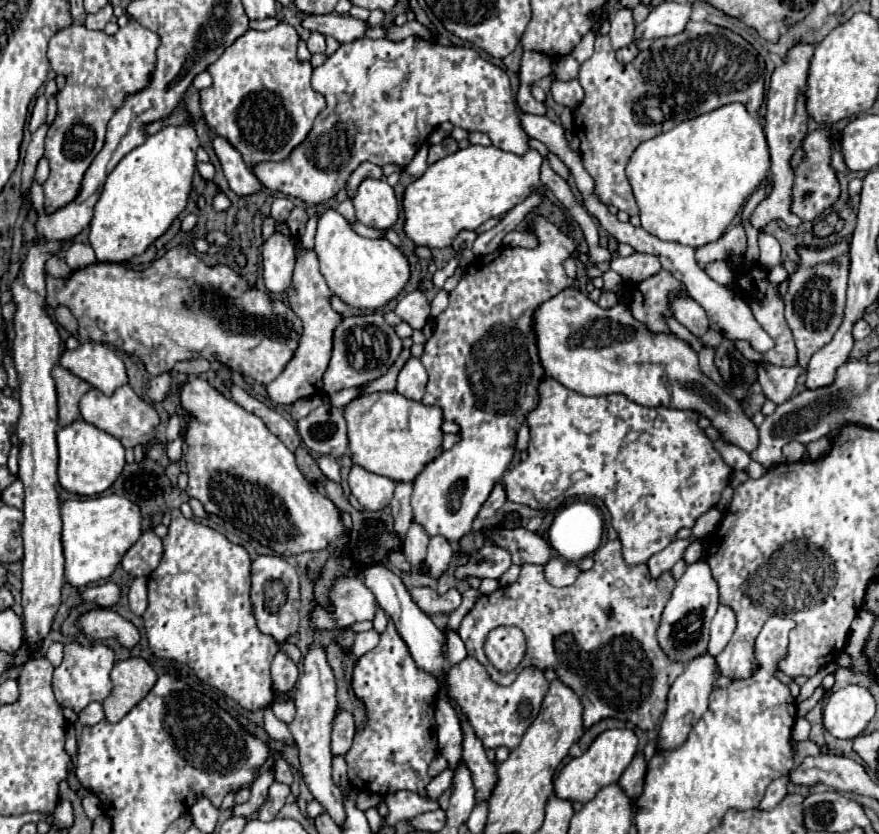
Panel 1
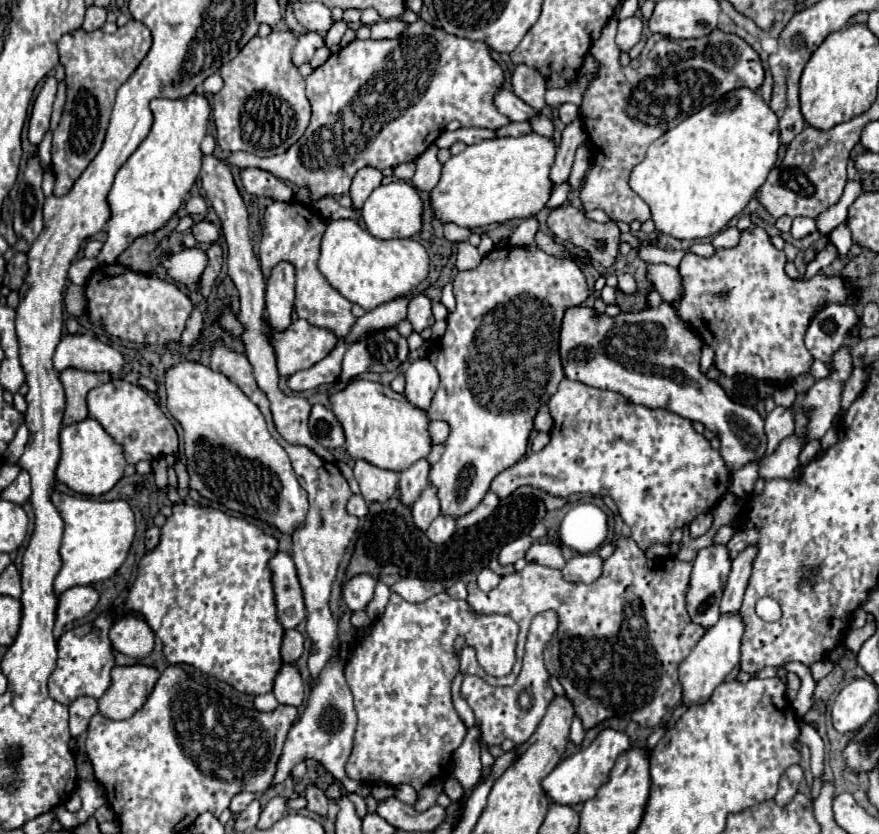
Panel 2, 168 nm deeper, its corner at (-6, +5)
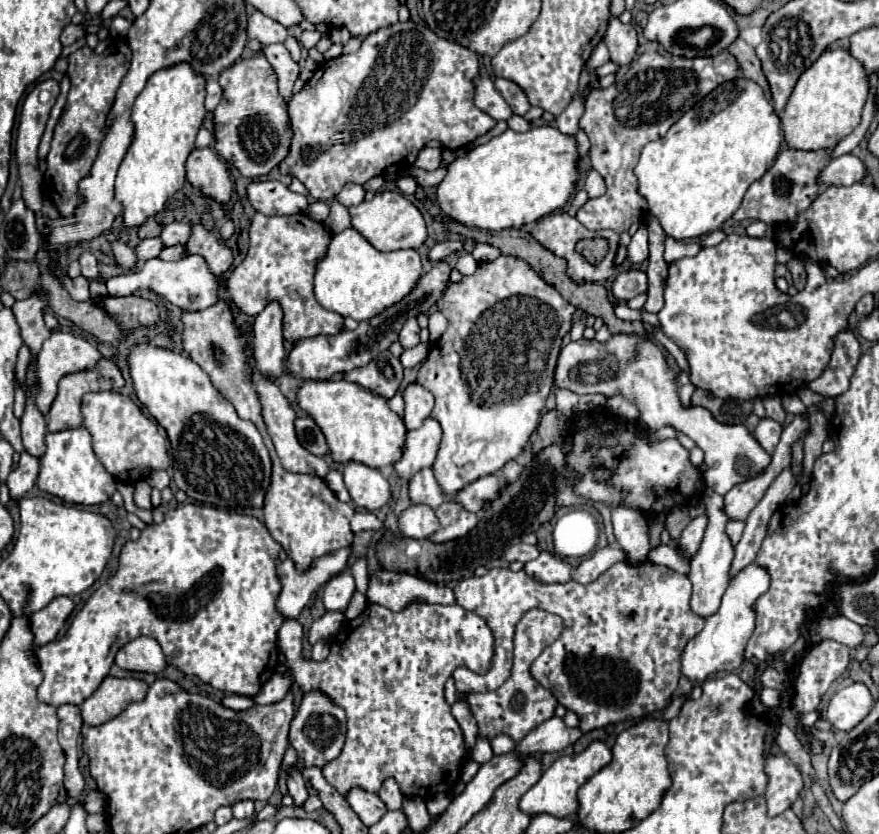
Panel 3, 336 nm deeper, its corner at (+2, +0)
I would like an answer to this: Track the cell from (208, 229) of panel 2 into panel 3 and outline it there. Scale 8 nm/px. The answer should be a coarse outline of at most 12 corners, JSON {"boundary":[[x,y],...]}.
{"boundary":[[165,225],[159,237],[165,247],[185,243],[189,225]]}

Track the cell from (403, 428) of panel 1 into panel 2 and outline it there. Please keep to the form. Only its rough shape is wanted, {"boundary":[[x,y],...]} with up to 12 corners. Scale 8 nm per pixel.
{"boundary":[[391,386],[331,396],[347,452],[403,472],[431,452],[427,412]]}

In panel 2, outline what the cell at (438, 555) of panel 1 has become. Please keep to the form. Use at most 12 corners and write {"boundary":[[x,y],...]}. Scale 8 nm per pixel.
{"boundary":[[437,516],[425,534],[445,544],[455,532],[455,520]]}

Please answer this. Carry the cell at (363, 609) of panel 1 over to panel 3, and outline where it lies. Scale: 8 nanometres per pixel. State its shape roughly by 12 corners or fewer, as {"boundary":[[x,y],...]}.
{"boundary":[[349,573],[331,577],[323,587],[323,605],[345,611],[355,593]]}

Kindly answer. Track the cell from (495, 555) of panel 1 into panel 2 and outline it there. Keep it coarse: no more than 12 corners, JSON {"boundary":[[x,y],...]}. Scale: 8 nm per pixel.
{"boundary":[[521,536],[497,554],[501,566],[515,564],[533,542]]}

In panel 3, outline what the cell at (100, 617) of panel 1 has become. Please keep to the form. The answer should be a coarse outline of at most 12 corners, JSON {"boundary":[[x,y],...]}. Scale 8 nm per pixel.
{"boundary":[[137,637],[119,649],[115,663],[127,671],[161,673],[159,643]]}

